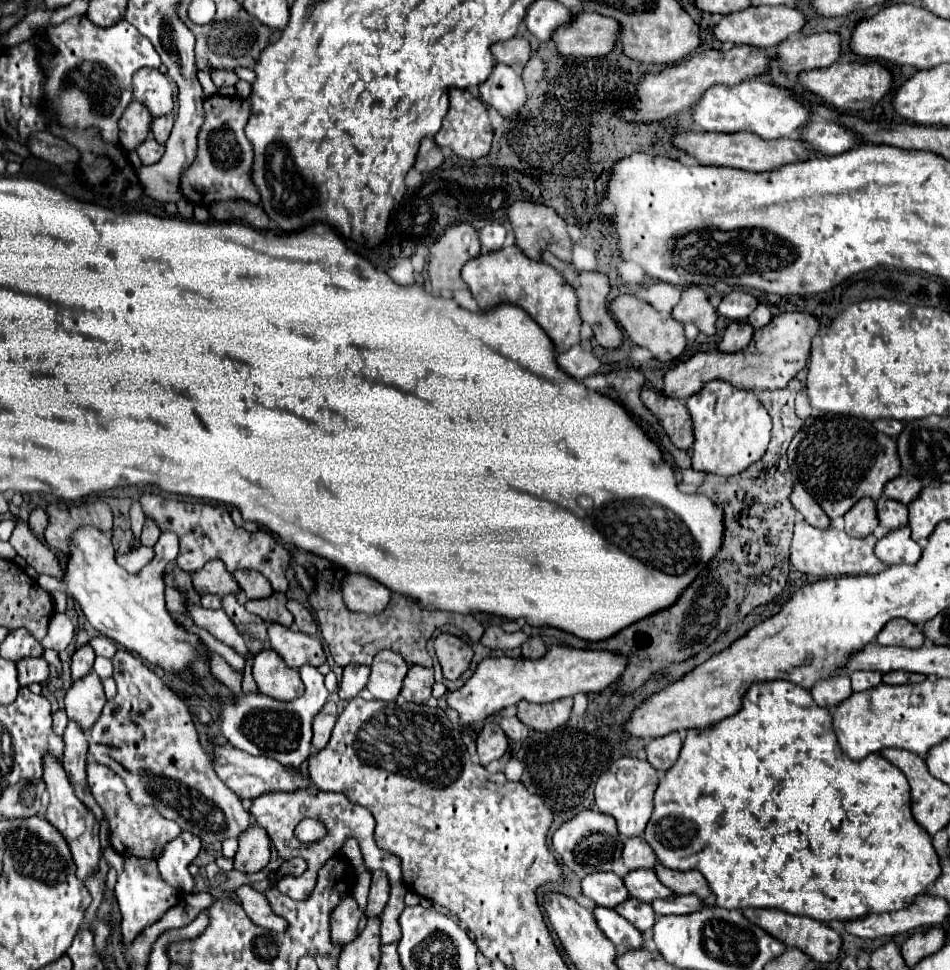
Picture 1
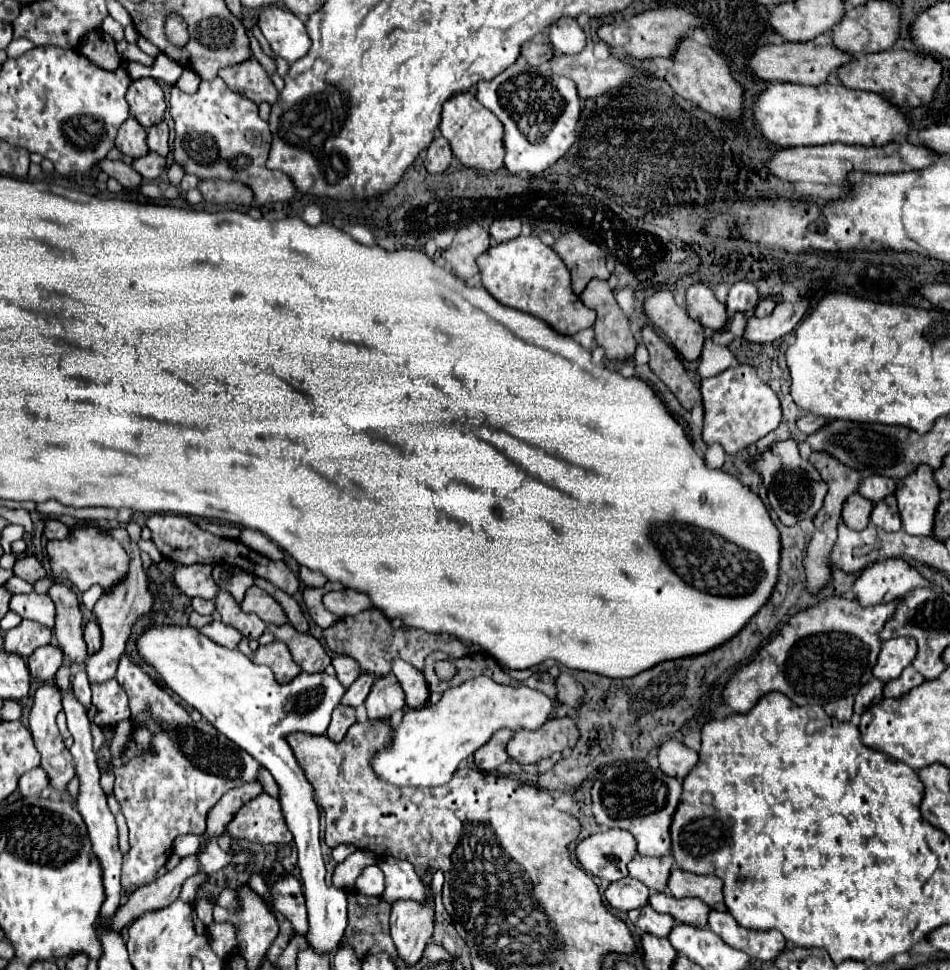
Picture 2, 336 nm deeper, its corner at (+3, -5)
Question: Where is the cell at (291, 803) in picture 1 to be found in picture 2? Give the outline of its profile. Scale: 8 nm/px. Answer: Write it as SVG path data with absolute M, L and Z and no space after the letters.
M259 794L247 802L227 828L235 840L257 844L289 844L293 840L285 826L279 800L269 794Z

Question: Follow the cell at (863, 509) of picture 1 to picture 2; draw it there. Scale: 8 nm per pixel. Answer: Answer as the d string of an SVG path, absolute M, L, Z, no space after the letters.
M851 494L843 506L843 522L851 530L865 530L865 526L869 526L871 510L873 510L873 502L863 498L861 494Z

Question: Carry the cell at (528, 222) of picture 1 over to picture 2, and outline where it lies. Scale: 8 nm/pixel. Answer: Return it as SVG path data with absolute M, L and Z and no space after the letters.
M577 232L563 234L553 244L553 250L571 272L571 288L575 294L581 294L591 278L599 280L609 278L603 250L597 244L585 240L581 234Z

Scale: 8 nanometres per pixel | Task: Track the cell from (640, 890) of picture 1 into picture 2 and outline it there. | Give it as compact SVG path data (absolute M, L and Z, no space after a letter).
M653 892L649 896L649 904L663 914L675 918L675 922L685 922L693 926L707 926L707 912L711 910L705 902L697 898L673 898L665 892Z

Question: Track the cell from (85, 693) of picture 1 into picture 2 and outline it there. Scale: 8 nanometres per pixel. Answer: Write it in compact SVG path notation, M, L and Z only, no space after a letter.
M115 528L111 530L113 538L121 542L121 546L125 548L125 552L129 554L129 570L125 574L125 578L121 578L121 582L117 582L117 586L113 586L111 590L107 590L105 594L101 594L101 598L97 600L95 608L93 608L93 614L95 614L95 620L101 628L101 636L103 636L103 646L97 654L93 654L87 662L85 662L85 668L87 668L87 674L89 674L89 682L97 684L97 682L107 682L111 678L115 678L115 670L117 670L117 662L121 658L121 654L125 652L125 642L129 638L129 632L131 632L131 626L135 624L135 620L149 612L151 606L153 606L153 592L149 588L149 578L143 570L143 562L139 558L139 546L137 542L133 542L127 534L125 528Z

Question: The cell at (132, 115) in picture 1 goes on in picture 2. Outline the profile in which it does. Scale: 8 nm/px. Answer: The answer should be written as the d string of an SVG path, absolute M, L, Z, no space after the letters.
M129 116L121 124L119 134L117 134L117 148L131 158L139 158L139 156L145 156L149 152L147 130L133 116Z

